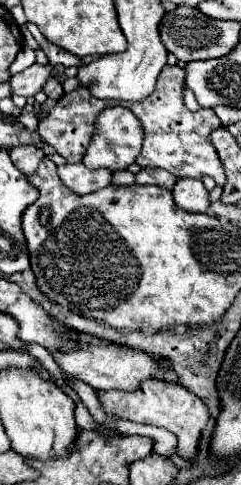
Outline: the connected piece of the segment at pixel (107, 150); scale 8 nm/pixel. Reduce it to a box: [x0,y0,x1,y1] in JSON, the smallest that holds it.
[82,108,142,172]

